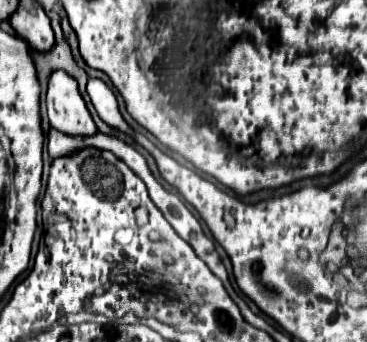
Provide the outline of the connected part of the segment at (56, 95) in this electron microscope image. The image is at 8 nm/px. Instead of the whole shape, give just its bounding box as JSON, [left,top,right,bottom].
[46,71,98,137]

